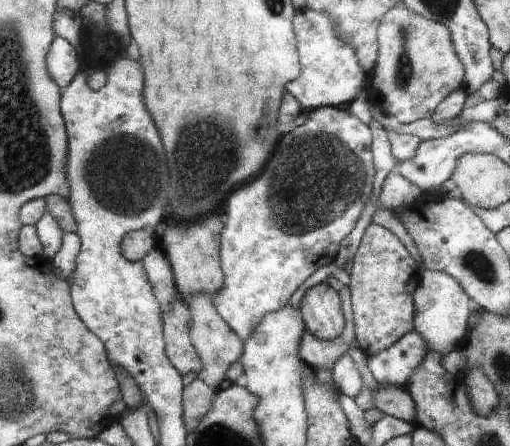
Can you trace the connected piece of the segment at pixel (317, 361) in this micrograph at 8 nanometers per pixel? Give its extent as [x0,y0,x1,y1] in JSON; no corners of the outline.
[301,286,356,371]

